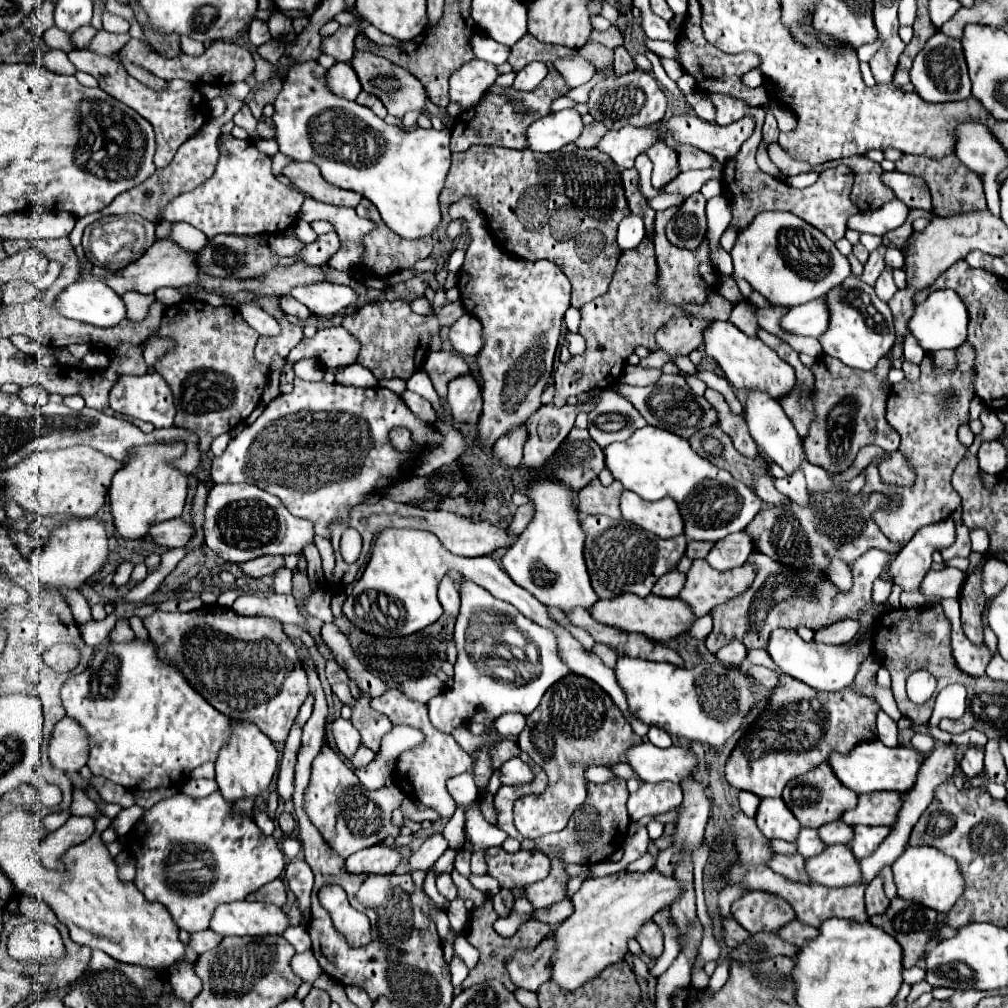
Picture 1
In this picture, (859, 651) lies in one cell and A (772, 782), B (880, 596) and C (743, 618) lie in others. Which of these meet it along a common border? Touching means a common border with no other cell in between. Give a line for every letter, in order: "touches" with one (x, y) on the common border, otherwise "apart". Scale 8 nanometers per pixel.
A: touches (798, 680)
B: apart
C: touches (774, 630)

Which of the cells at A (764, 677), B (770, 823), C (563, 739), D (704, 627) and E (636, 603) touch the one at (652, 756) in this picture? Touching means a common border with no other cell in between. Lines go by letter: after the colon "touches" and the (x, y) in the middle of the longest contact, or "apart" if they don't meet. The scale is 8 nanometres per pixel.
A: apart
B: apart
C: touches (630, 748)
D: apart
E: apart

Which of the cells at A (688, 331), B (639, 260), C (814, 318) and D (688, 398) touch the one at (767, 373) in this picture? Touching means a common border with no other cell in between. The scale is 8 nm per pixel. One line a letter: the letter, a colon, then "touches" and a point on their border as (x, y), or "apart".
A: touches (703, 334)
B: touches (720, 320)
C: apart
D: apart

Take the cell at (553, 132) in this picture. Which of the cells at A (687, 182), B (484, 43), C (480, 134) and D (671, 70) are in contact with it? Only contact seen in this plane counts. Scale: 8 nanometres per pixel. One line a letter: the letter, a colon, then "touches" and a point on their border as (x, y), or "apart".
A: apart
B: apart
C: touches (533, 123)
D: apart

